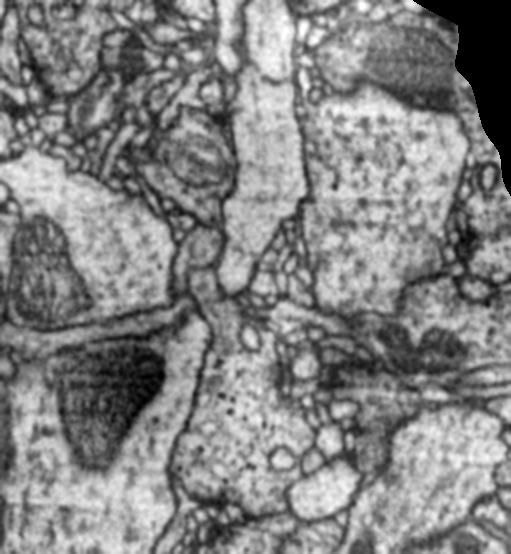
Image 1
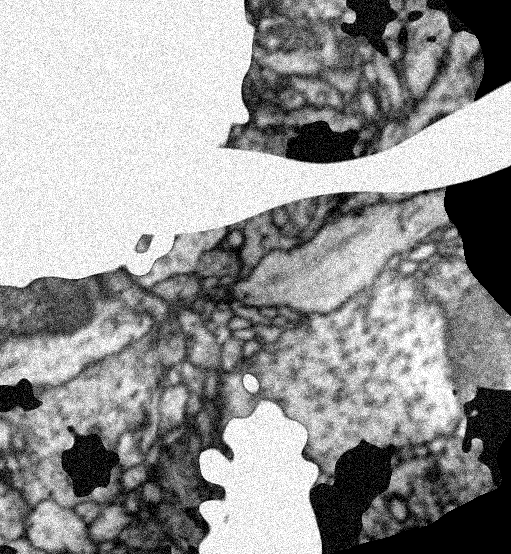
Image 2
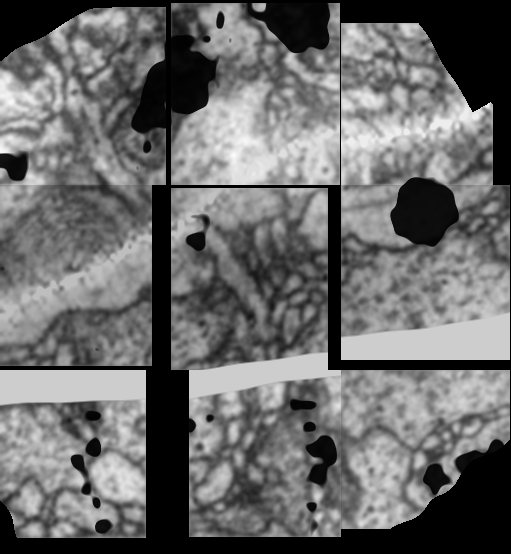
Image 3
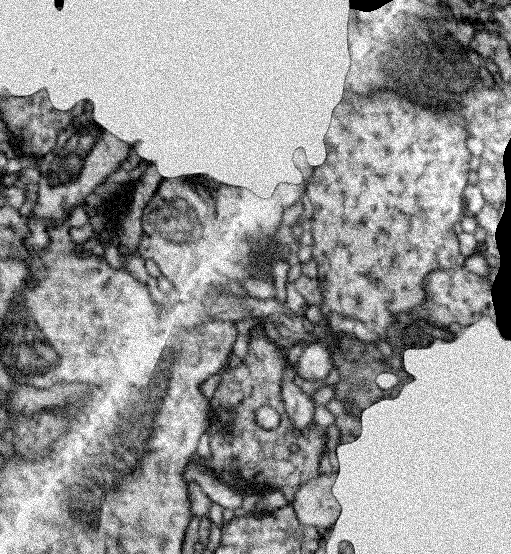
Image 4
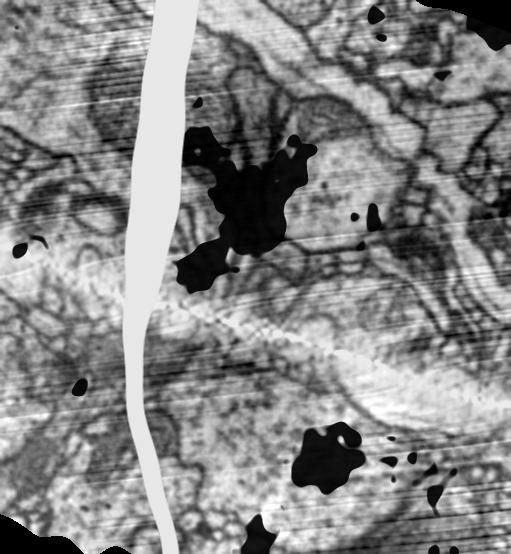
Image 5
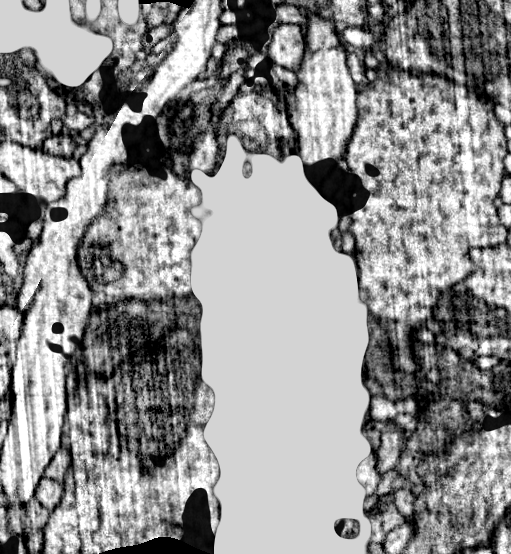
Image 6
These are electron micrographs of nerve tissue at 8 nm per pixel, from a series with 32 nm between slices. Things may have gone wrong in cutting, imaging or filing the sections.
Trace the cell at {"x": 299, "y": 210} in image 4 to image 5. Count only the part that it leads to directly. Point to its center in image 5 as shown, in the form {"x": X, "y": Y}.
{"x": 321, "y": 365}

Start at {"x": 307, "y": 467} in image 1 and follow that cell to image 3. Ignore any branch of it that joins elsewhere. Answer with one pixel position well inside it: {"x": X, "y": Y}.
{"x": 197, "y": 471}

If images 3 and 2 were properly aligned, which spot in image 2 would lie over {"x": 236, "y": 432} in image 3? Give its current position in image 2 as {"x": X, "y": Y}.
{"x": 128, "y": 483}

